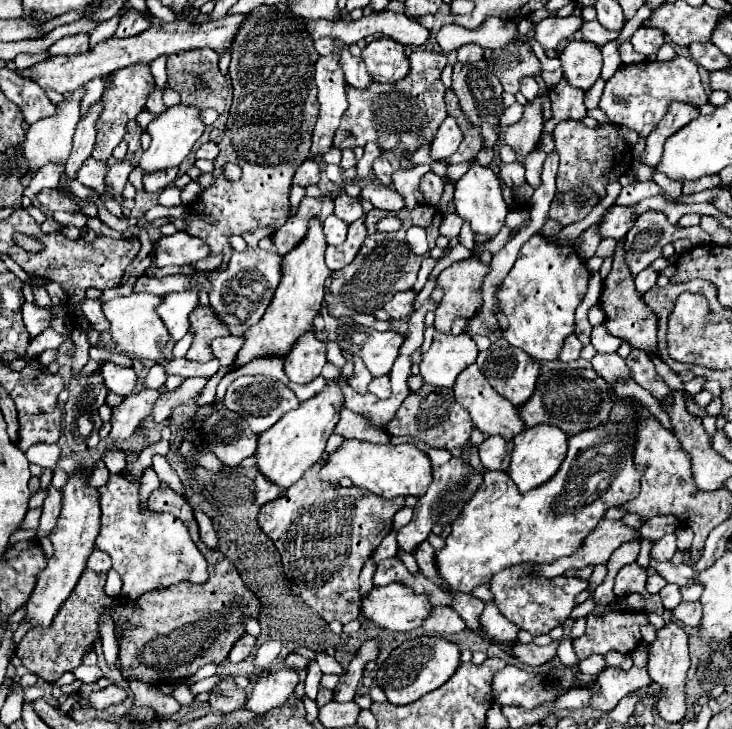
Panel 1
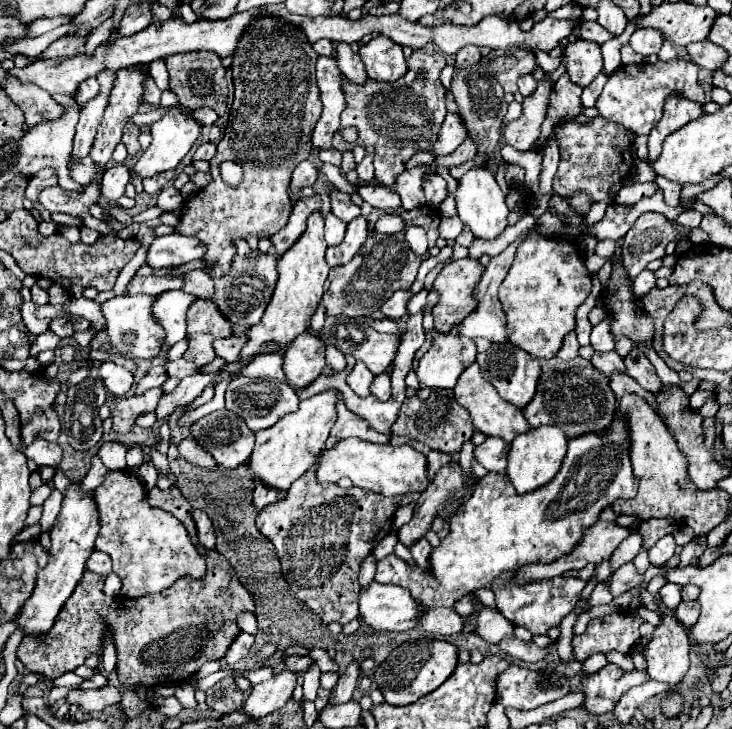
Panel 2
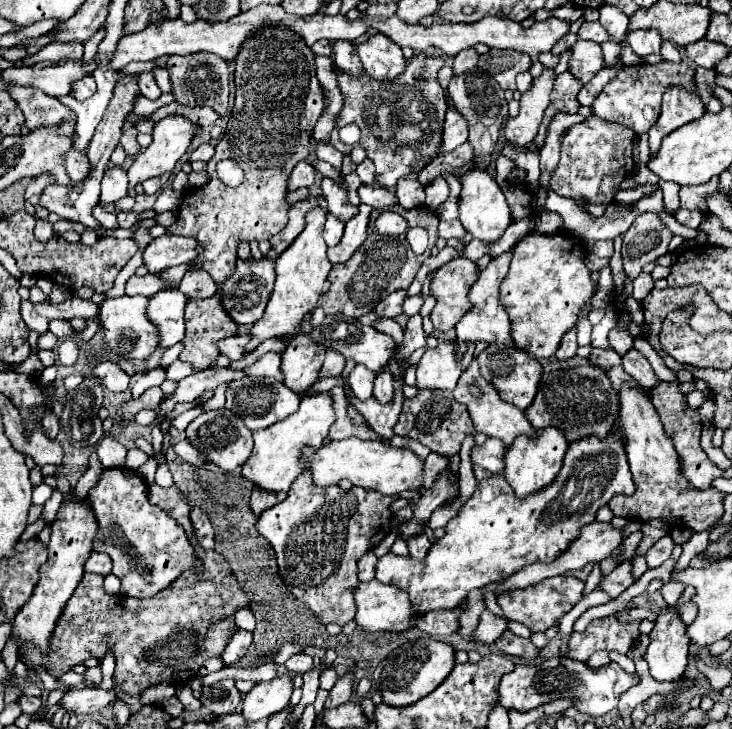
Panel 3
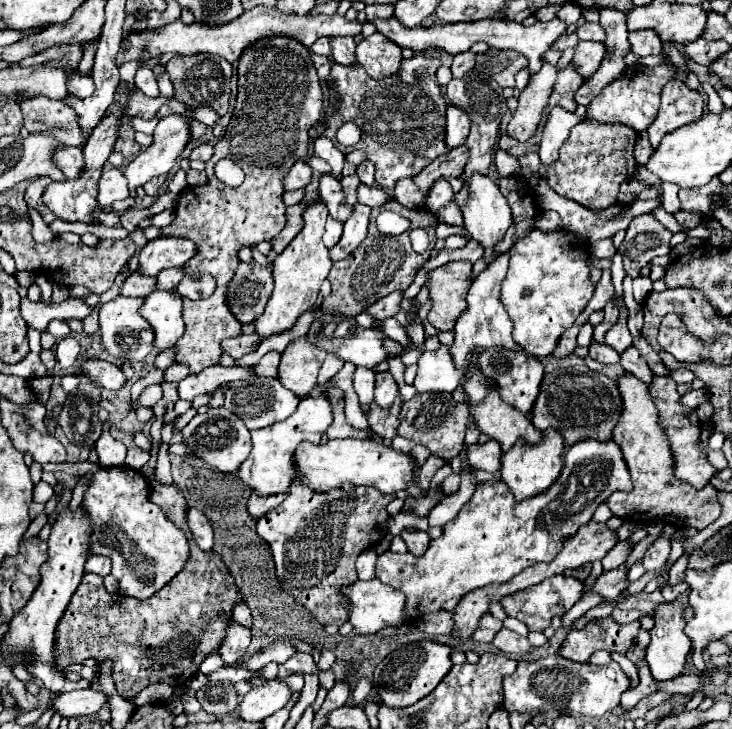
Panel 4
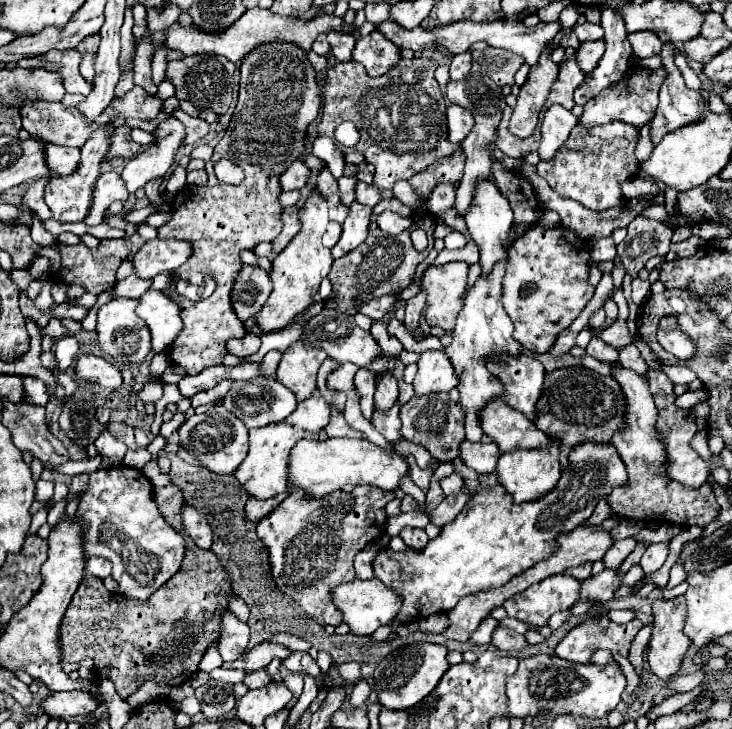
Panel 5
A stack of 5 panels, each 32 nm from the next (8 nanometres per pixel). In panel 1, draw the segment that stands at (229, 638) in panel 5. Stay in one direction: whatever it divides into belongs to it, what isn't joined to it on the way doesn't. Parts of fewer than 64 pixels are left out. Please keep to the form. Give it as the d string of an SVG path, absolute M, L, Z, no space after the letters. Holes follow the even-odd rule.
M244 634L244 636L232 646L232 652L228 654L228 662L240 662L240 660L244 660L244 658L250 654L250 650L252 650L254 644L256 644L256 638L250 636L250 634Z

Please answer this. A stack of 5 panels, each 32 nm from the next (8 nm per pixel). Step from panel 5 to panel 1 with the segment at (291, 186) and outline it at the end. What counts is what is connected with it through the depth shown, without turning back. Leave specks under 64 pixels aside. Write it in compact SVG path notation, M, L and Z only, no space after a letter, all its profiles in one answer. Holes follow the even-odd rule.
M306 160L300 164L300 168L296 170L296 176L294 176L294 184L296 186L310 186L310 184L316 184L320 178L320 166L312 160Z

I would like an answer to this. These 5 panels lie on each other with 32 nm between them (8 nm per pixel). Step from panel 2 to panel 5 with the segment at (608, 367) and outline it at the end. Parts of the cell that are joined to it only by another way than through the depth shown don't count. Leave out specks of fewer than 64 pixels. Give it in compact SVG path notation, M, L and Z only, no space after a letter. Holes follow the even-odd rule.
M600 338L590 340L590 344L586 348L586 354L594 356L596 360L602 360L602 362L616 362L618 360L616 348L612 348L610 344L604 344Z

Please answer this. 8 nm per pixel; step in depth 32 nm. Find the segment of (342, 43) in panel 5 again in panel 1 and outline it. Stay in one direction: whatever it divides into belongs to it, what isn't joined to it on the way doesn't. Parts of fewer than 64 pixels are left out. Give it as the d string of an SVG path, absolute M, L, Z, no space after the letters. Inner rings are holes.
M348 46L340 50L340 66L344 68L346 82L348 82L350 86L366 88L366 86L372 82L372 78L370 78L370 74L368 74L368 70L366 70L362 58L352 56L350 50L348 50Z

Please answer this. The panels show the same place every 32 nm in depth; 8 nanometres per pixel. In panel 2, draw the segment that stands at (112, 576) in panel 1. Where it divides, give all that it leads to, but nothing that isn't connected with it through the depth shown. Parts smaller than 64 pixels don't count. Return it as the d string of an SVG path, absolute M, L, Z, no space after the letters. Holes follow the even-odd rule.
M110 572L104 582L104 592L108 596L118 596L122 583L117 574Z

